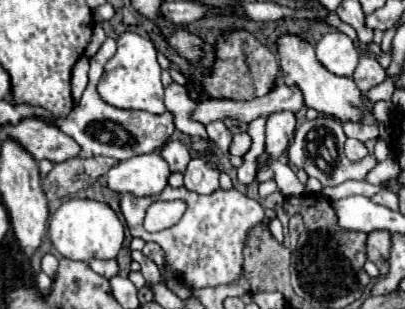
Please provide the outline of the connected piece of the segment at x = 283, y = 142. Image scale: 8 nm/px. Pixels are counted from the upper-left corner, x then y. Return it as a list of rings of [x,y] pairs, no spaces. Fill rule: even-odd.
[[[293,111],[271,113],[267,119],[267,127],[265,127],[267,153],[271,153],[273,157],[283,155],[289,145],[289,139],[293,137],[293,131],[295,131],[295,113]]]

